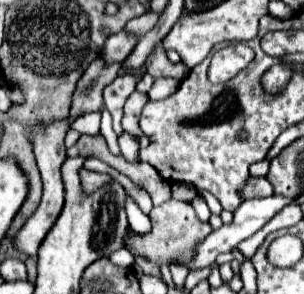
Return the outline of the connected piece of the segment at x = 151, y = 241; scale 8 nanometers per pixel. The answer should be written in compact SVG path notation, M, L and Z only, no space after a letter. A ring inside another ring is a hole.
M174 198L152 208L150 220L152 220L152 230L148 234L136 234L132 228L128 228L128 232L124 236L124 246L130 252L134 252L136 256L142 256L156 266L162 266L162 264L166 264L166 266L170 266L170 264L190 266L190 262L196 256L198 244L212 232L210 224L204 224L196 218L190 202L182 202L182 200L174 200Z

